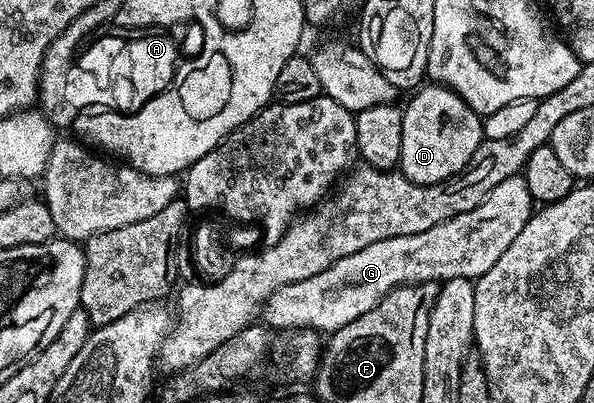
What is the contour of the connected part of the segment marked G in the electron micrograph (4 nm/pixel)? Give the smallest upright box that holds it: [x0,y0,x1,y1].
[263,174,535,333]

